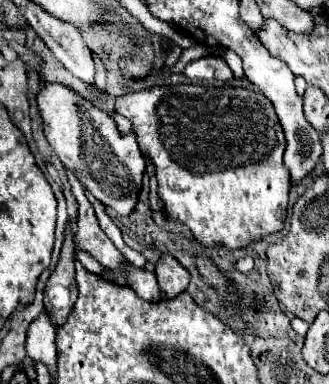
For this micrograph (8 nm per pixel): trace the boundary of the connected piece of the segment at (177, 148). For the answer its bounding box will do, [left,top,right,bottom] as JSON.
[116,86,290,250]

